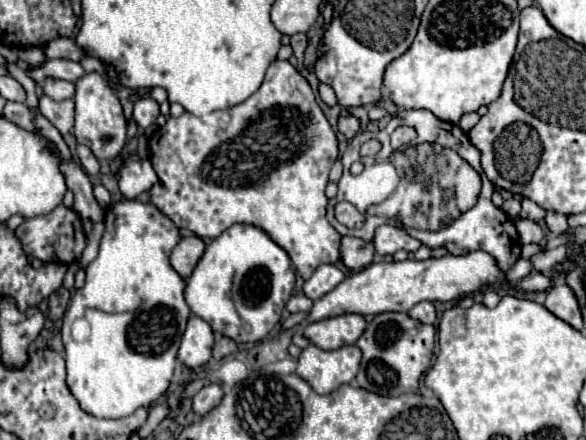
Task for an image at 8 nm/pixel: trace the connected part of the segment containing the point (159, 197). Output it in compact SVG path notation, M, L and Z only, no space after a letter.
M276 59L270 69L266 71L266 77L260 85L260 89L250 95L246 101L226 109L226 111L212 111L204 117L196 117L188 111L184 111L180 117L170 117L168 123L164 127L160 127L152 137L150 137L150 143L148 143L148 151L150 151L150 163L152 167L156 169L160 181L150 189L150 201L164 213L168 215L180 229L188 229L192 233L196 233L198 237L202 239L216 239L222 231L226 231L228 227L236 225L236 223L246 223L246 225L254 225L254 227L260 227L262 231L266 231L270 235L270 239L280 245L290 261L292 261L292 267L296 269L296 273L306 281L312 277L312 273L318 269L318 265L322 263L336 263L340 261L340 239L342 235L336 233L336 229L326 221L326 195L324 195L324 189L326 189L326 183L328 183L328 173L330 173L330 167L334 163L334 159L338 157L338 137L336 133L332 131L328 119L324 117L320 105L316 103L316 95L310 87L310 83L302 77L302 73L296 71L296 67L290 63L290 61L280 61Z

